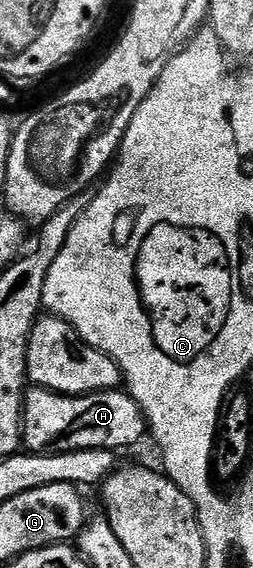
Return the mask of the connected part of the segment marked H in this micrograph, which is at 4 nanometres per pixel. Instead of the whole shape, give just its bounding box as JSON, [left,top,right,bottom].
[23,387,148,452]

